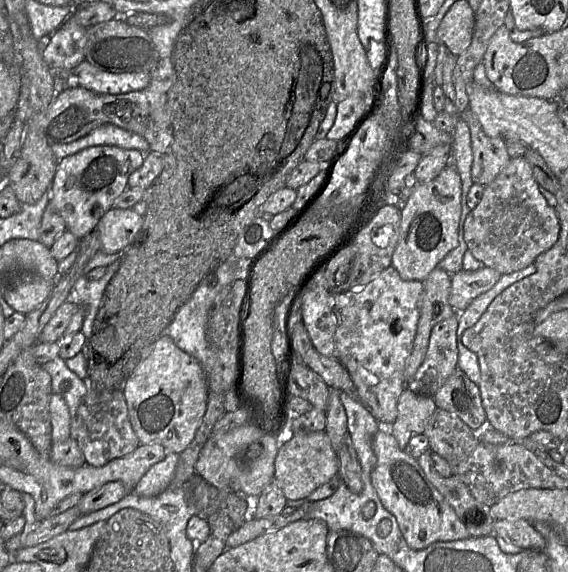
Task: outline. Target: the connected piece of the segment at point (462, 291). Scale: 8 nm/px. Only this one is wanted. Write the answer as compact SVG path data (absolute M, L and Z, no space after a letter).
M488 267L476 271L461 270L452 275L450 306L456 313L461 313L476 297L488 292L500 277L501 273Z

